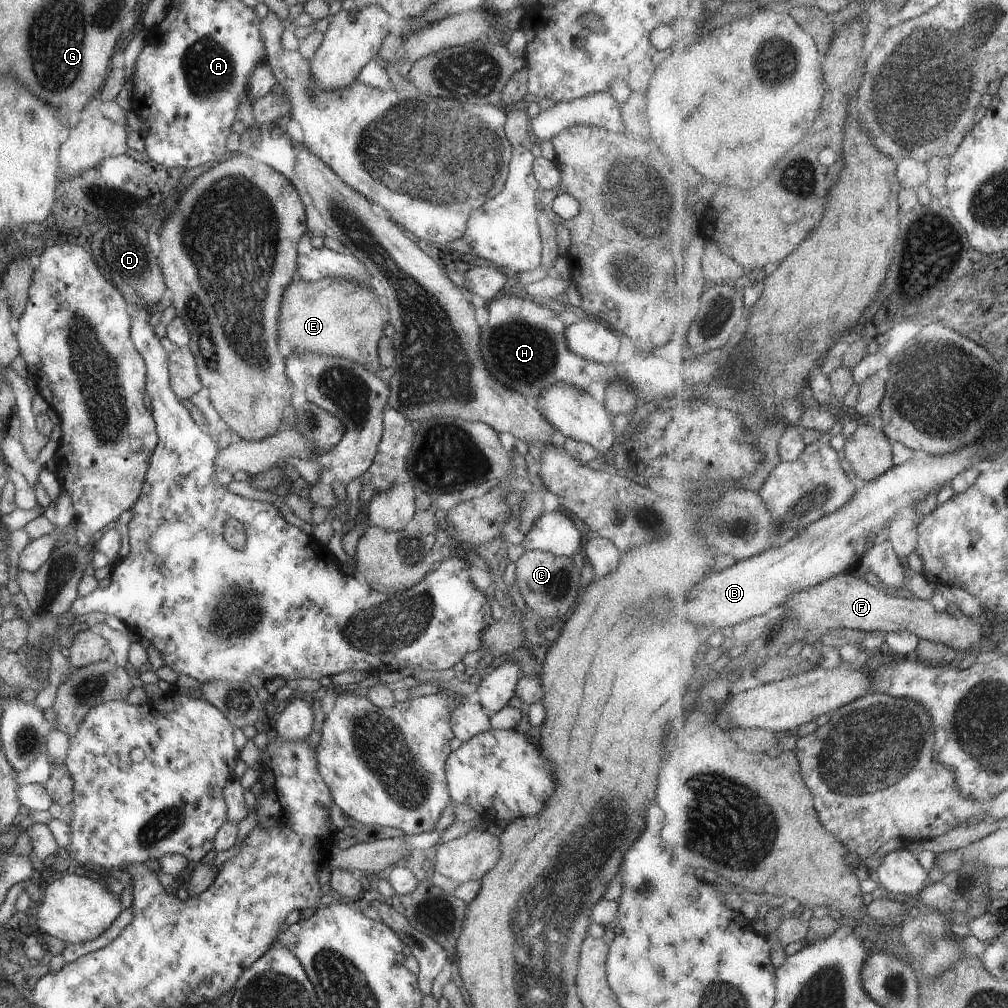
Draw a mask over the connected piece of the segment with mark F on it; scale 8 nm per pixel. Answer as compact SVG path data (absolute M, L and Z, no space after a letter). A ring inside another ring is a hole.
M853 571L838 574L836 577L830 578L828 581L823 581L820 585L801 591L797 597L792 597L791 601L785 604L789 607L798 620L798 623L808 630L809 640L807 642L814 642L821 640L822 636L833 629L857 629L862 631L884 631L885 633L891 631L910 630L914 632L921 639L927 639L933 642L943 643L947 646L953 647L962 654L974 654L975 656L980 652L995 652L995 646L989 645L987 637L985 637L985 630L983 630L982 621L976 618L971 618L965 614L956 617L949 614L947 610L939 612L935 610L935 606L930 601L923 599L913 599L898 597L893 592L887 589L875 590L873 586L864 582L861 577L856 577Z

